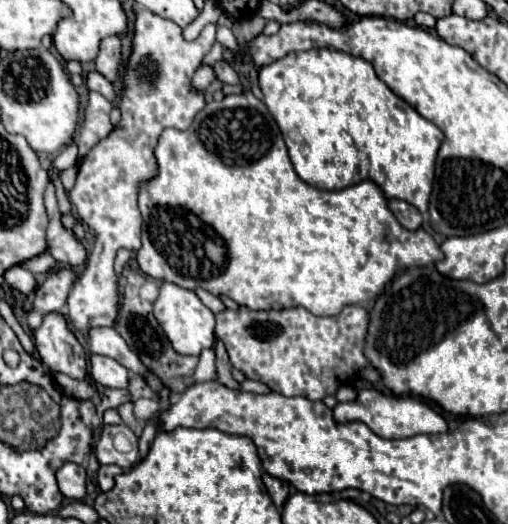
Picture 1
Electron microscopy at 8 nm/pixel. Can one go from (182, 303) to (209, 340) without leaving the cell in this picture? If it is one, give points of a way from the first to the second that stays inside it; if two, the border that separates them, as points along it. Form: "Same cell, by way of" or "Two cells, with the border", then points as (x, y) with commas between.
Same cell, by way of (207, 341)

